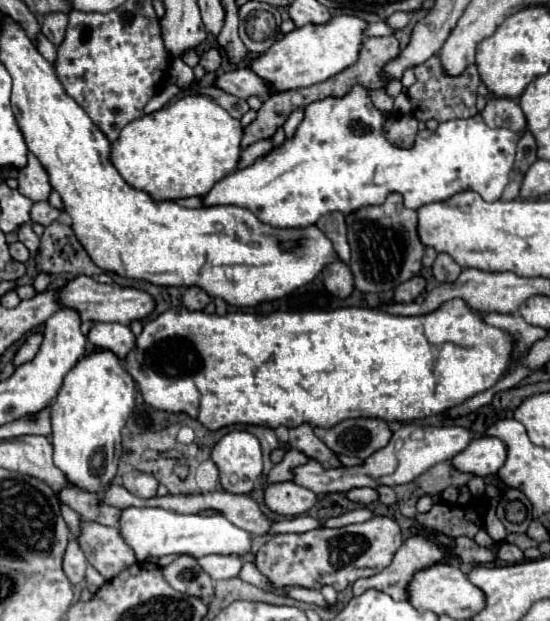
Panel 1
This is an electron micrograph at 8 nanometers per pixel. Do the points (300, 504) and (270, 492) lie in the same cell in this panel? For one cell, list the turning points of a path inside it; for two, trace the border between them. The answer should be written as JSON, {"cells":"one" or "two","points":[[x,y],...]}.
{"cells":"one","points":[[296,506]]}

